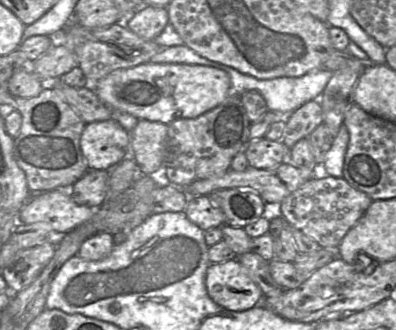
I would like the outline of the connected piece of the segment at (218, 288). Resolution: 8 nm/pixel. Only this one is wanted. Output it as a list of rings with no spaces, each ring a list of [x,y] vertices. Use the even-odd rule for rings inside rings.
[[[237,259],[210,264],[205,285],[210,298],[229,311],[248,310],[259,305],[264,298],[261,288]]]

